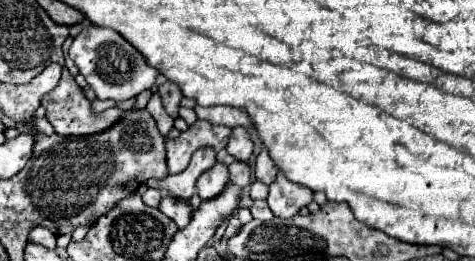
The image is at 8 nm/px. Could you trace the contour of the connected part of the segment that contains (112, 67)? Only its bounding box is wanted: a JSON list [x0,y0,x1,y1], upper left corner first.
[69,26,159,100]

